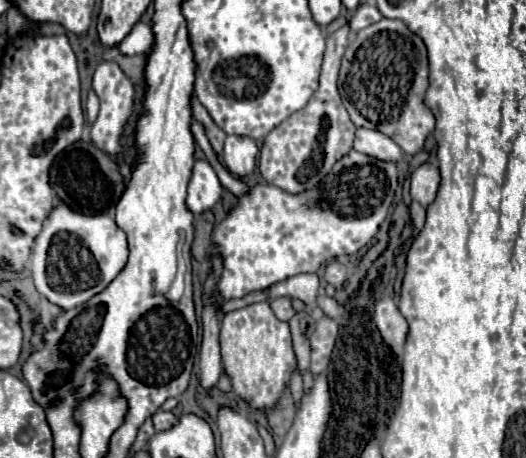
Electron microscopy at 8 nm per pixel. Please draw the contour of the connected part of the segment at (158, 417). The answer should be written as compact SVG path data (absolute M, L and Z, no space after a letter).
M157 411L153 413L153 425L155 425L155 431L165 431L169 427L173 427L177 423L177 417L173 413L167 413L167 411Z

